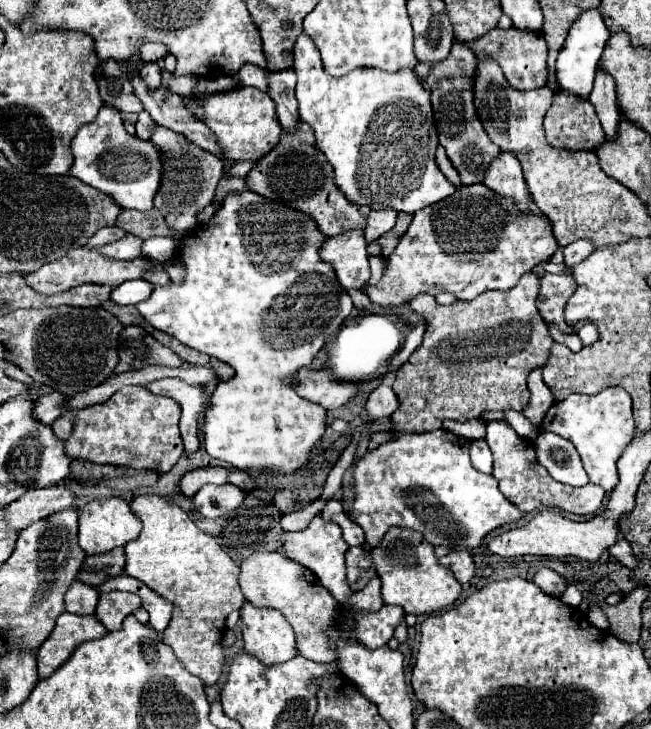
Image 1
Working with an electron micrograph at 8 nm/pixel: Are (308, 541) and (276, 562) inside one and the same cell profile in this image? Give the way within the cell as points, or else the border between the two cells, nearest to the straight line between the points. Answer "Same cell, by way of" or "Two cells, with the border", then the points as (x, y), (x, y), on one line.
Two cells, with the border (283, 552), (288, 559), (297, 561), (306, 569), (310, 569), (318, 577), (320, 583), (330, 591), (331, 595), (342, 606)

